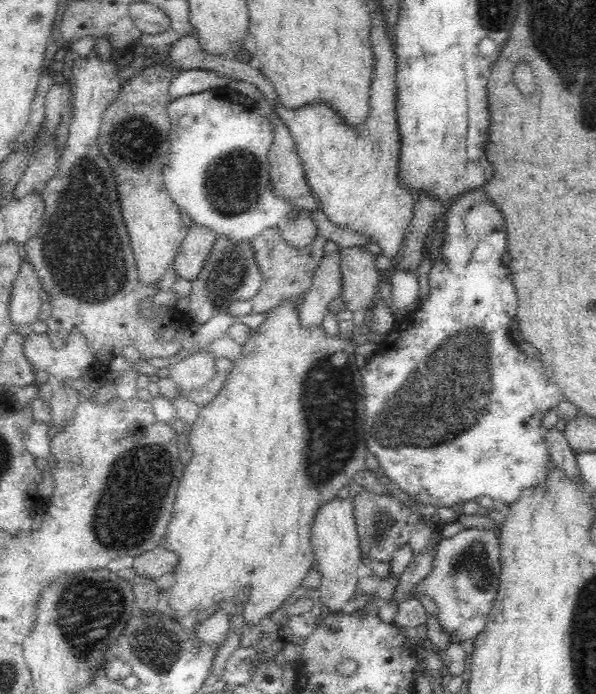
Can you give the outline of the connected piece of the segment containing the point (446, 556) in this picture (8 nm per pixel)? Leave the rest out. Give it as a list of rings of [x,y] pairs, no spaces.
[[[478,527],[464,529],[451,538],[443,538],[442,541],[436,544],[435,562],[432,571],[410,591],[410,594],[420,592],[420,594],[426,594],[434,600],[438,607],[438,620],[440,620],[445,633],[448,634],[450,642],[457,642],[457,640],[451,640],[452,636],[464,640],[474,639],[485,627],[488,614],[493,607],[498,592],[501,577],[499,543],[498,533],[495,534],[492,530],[483,530]]]

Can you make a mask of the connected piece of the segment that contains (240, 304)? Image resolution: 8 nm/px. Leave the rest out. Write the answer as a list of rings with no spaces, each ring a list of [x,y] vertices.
[[[279,227],[262,231],[258,236],[250,240],[254,259],[256,259],[256,264],[263,276],[260,290],[248,300],[231,302],[226,312],[230,316],[246,316],[246,314],[268,312],[276,305],[294,299],[297,295],[305,292],[311,287],[314,273],[323,259],[322,249],[326,241],[326,239],[318,237],[311,242],[310,247],[300,249],[287,244]]]

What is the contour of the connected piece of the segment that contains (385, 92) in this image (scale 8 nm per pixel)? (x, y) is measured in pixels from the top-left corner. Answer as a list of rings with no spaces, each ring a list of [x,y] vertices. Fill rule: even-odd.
[[[376,16],[372,26],[372,50],[375,56],[374,82],[370,90],[370,110],[366,120],[355,129],[348,127],[342,117],[326,103],[316,103],[301,109],[287,109],[278,101],[271,82],[254,63],[210,55],[202,51],[198,39],[192,34],[184,34],[169,48],[164,62],[182,70],[206,69],[225,74],[227,78],[239,79],[254,84],[268,101],[272,112],[276,113],[294,139],[296,153],[302,161],[306,185],[310,193],[318,199],[324,217],[339,229],[352,230],[366,237],[376,245],[377,252],[391,260],[397,260],[406,230],[414,218],[415,197],[406,187],[398,183],[400,156],[400,133],[394,116],[396,110],[396,62],[397,58],[386,29],[385,19]]]

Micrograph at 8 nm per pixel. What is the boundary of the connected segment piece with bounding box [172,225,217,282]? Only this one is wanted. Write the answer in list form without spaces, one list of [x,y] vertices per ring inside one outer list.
[[[202,226],[188,229],[172,266],[176,278],[192,282],[202,272],[216,239],[214,231]]]

